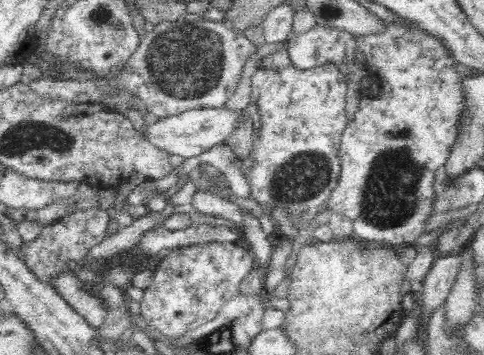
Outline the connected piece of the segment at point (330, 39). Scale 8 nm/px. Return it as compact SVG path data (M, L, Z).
M316 24L305 32L298 32L292 27L289 34L287 51L292 65L300 71L328 62L354 65L356 39L344 28Z

